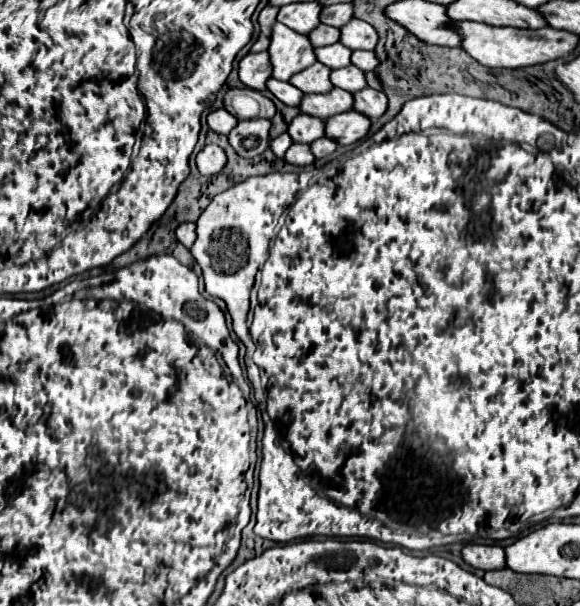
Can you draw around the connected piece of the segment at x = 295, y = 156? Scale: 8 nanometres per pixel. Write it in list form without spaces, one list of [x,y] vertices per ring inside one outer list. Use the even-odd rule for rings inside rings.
[[[290,145],[284,155],[284,161],[292,165],[310,165],[314,161],[314,155],[310,153],[308,145]]]

